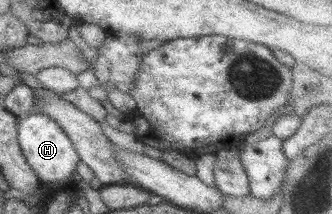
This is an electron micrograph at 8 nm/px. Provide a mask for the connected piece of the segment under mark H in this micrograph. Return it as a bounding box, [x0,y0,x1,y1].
[16,112,79,188]

